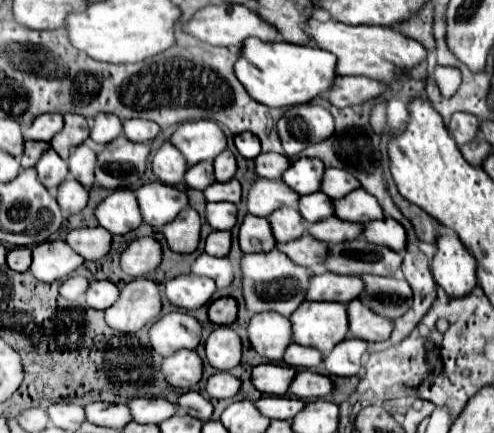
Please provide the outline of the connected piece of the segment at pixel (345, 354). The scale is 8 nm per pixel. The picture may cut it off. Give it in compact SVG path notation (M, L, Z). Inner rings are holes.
M344 339L330 353L322 355L322 369L334 377L352 377L360 371L368 343L362 339Z

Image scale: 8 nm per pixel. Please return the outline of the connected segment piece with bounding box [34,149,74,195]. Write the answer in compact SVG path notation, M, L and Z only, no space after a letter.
M48 149L42 157L40 157L40 161L36 163L36 173L38 173L38 179L40 179L40 183L52 193L52 195L56 195L56 187L64 181L64 179L74 179L72 175L70 175L70 169L68 169L68 159L60 159L58 155L56 155L56 151L52 151L52 149Z

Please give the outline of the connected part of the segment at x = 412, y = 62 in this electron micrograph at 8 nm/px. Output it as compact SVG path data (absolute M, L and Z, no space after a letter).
M308 19L306 23L306 35L310 37L312 45L330 51L338 57L336 63L336 75L364 75L376 81L390 81L396 73L408 73L412 77L428 79L432 77L436 85L440 87L442 95L450 97L460 85L460 71L456 67L434 67L428 73L426 63L426 49L416 43L414 39L404 37L402 33L390 29L390 27L368 27L368 25L344 25L338 21L326 21L320 23L316 19Z

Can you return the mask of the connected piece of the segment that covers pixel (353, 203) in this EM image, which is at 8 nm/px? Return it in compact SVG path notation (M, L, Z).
M358 187L356 191L352 191L350 195L346 195L342 199L336 199L334 201L334 215L338 219L362 223L362 225L368 223L370 219L384 217L376 199L372 199L372 195L366 193L362 187Z

